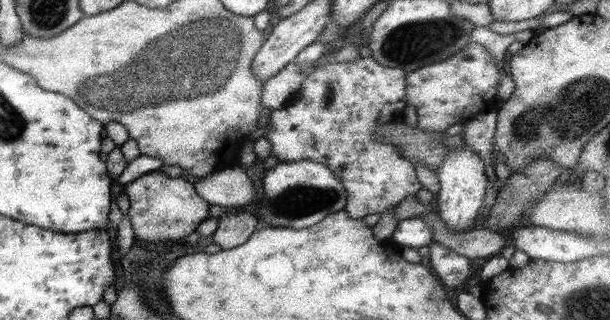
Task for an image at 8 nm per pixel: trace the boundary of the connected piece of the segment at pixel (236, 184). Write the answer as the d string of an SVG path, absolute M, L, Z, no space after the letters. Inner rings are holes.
M239 164L209 175L193 186L202 199L220 207L244 208L255 195L252 180Z

